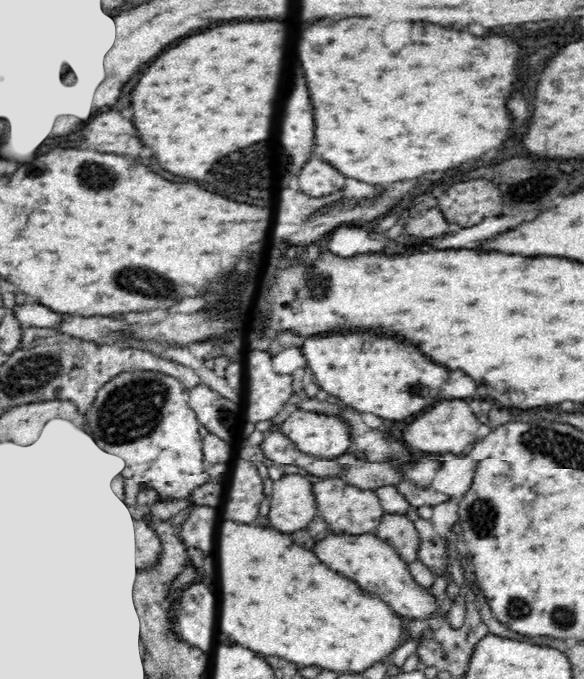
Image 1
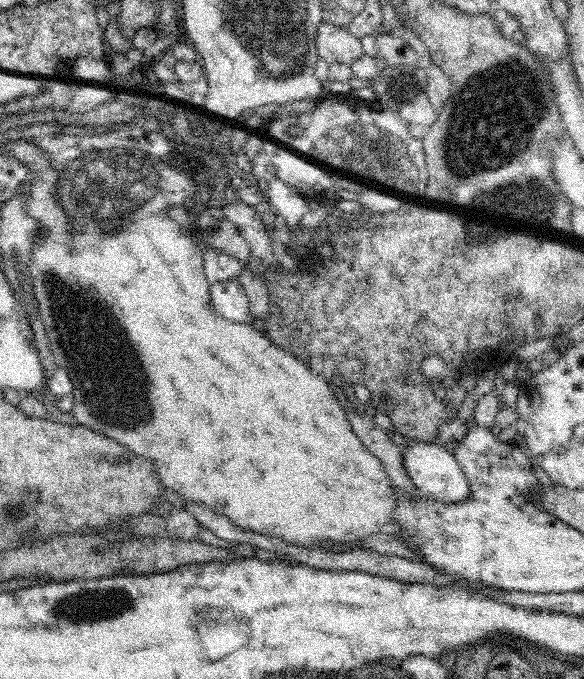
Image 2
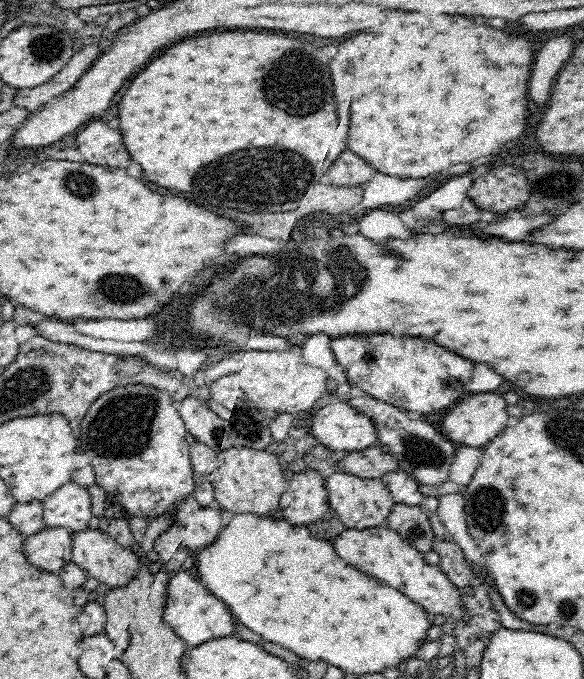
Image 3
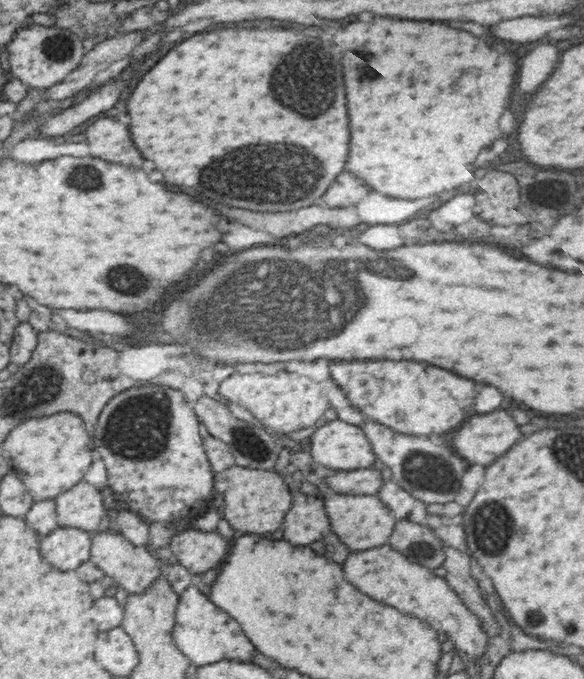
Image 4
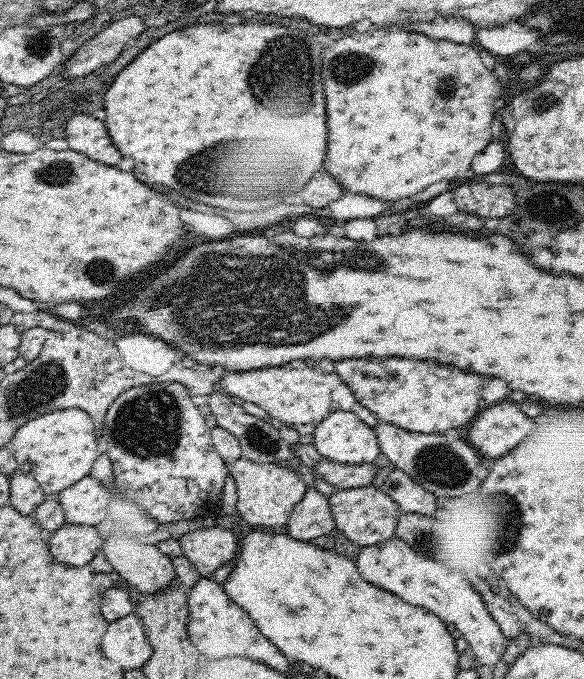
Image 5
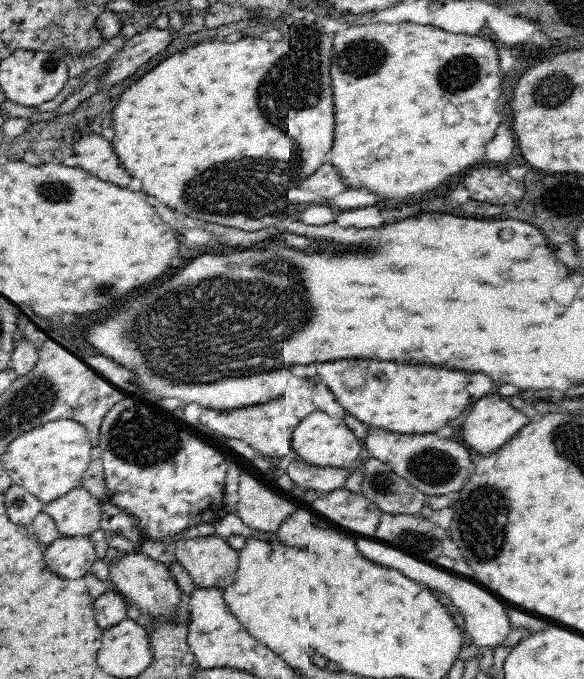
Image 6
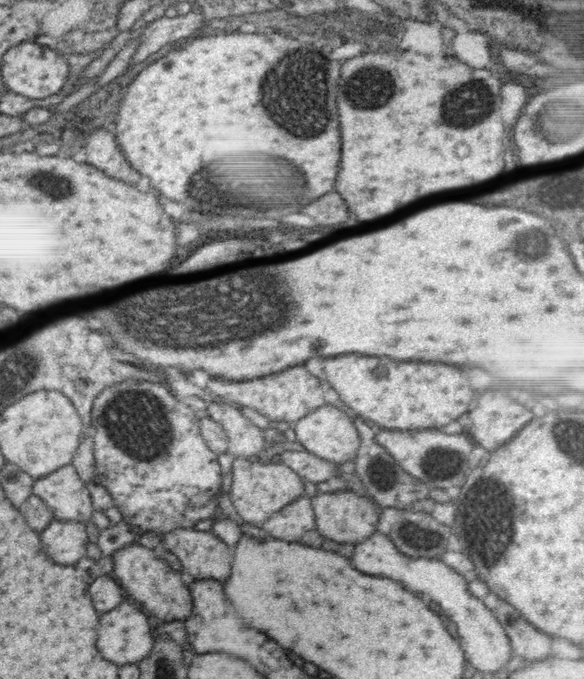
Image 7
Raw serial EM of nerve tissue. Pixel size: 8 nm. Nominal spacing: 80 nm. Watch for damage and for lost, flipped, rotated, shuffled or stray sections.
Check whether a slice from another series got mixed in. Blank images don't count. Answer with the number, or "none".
2

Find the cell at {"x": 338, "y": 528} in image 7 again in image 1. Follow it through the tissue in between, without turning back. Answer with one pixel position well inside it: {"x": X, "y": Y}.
{"x": 349, "y": 510}

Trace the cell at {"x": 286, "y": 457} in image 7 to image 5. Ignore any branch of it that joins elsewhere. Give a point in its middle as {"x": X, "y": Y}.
{"x": 362, "y": 475}

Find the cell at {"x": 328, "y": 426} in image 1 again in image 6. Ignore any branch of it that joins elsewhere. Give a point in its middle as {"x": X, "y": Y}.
{"x": 325, "y": 441}

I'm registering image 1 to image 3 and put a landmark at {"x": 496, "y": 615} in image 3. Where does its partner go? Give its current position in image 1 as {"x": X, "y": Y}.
{"x": 491, "y": 625}

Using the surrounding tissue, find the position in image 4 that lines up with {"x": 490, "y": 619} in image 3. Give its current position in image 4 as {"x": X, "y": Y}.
{"x": 492, "y": 637}

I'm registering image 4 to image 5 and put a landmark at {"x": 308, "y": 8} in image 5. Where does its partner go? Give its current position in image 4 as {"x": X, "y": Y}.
{"x": 314, "y": 0}

